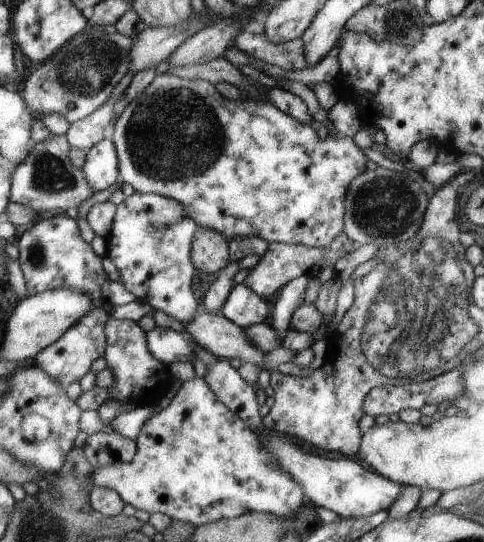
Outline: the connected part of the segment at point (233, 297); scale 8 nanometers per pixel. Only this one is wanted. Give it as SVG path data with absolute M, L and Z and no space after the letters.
M242 283L231 290L227 301L221 306L220 314L245 329L253 324L263 323L269 316L269 306L264 298Z

